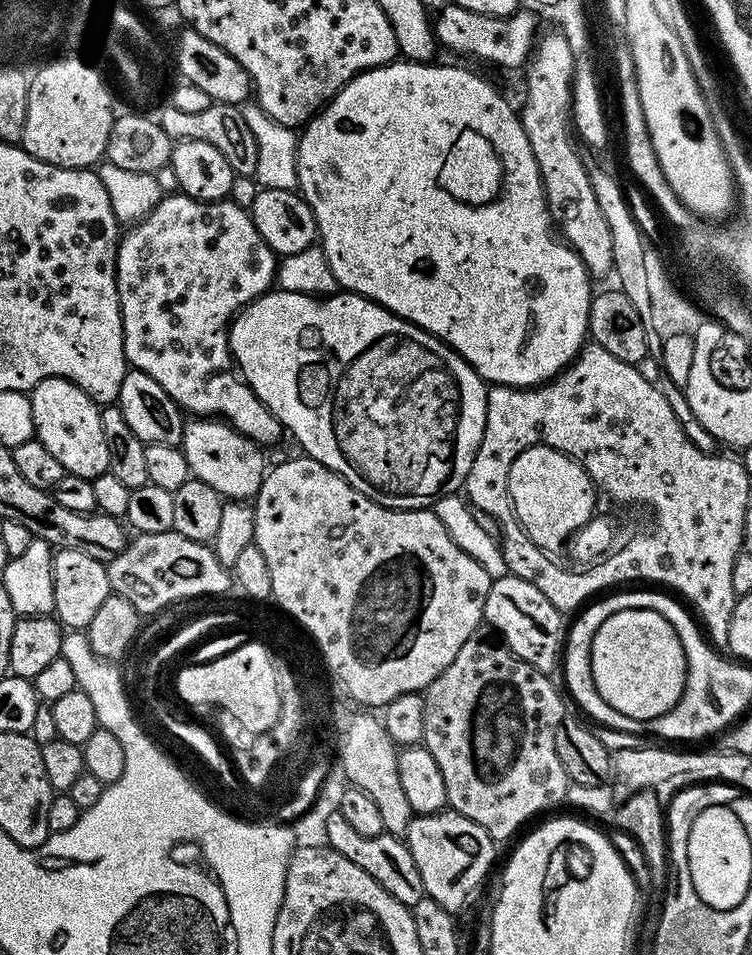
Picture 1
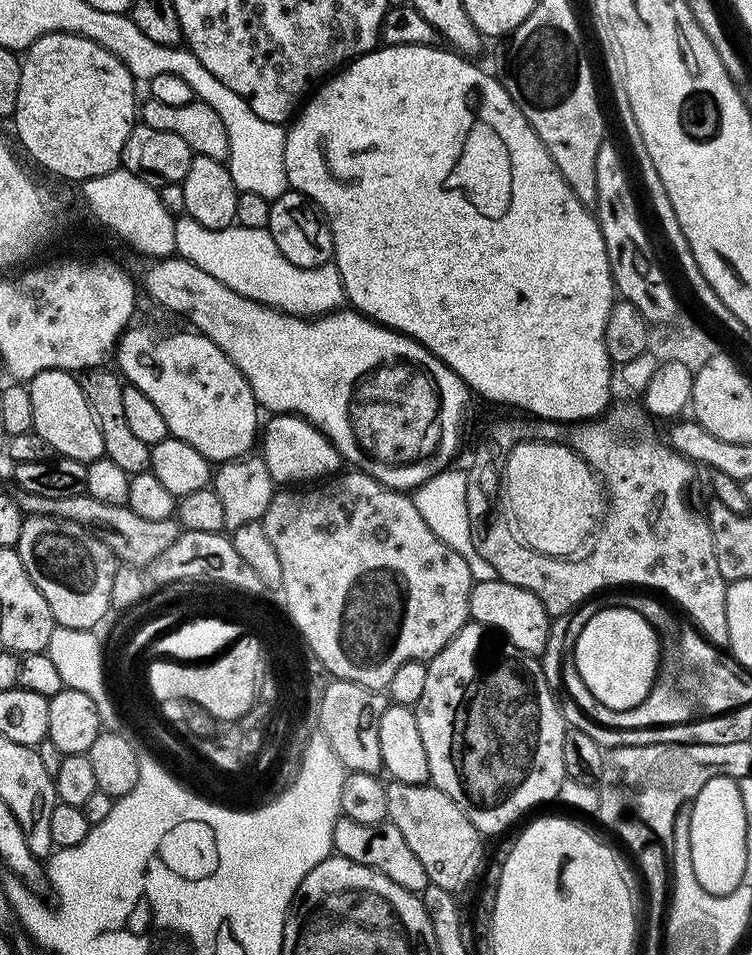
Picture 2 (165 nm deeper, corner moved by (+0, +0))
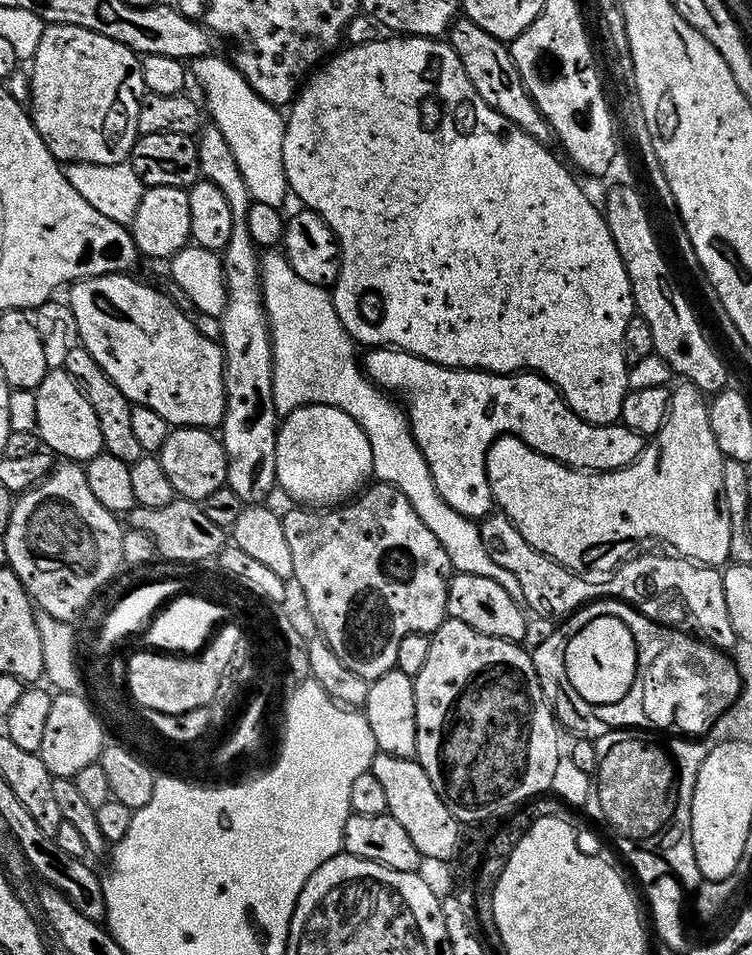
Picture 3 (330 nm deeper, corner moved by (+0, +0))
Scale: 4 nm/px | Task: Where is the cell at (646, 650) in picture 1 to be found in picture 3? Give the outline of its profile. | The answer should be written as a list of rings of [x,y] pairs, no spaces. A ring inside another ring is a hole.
[[[598,617],[586,623],[566,646],[565,668],[572,689],[589,704],[612,703],[621,699],[638,680],[634,638],[618,617]]]

